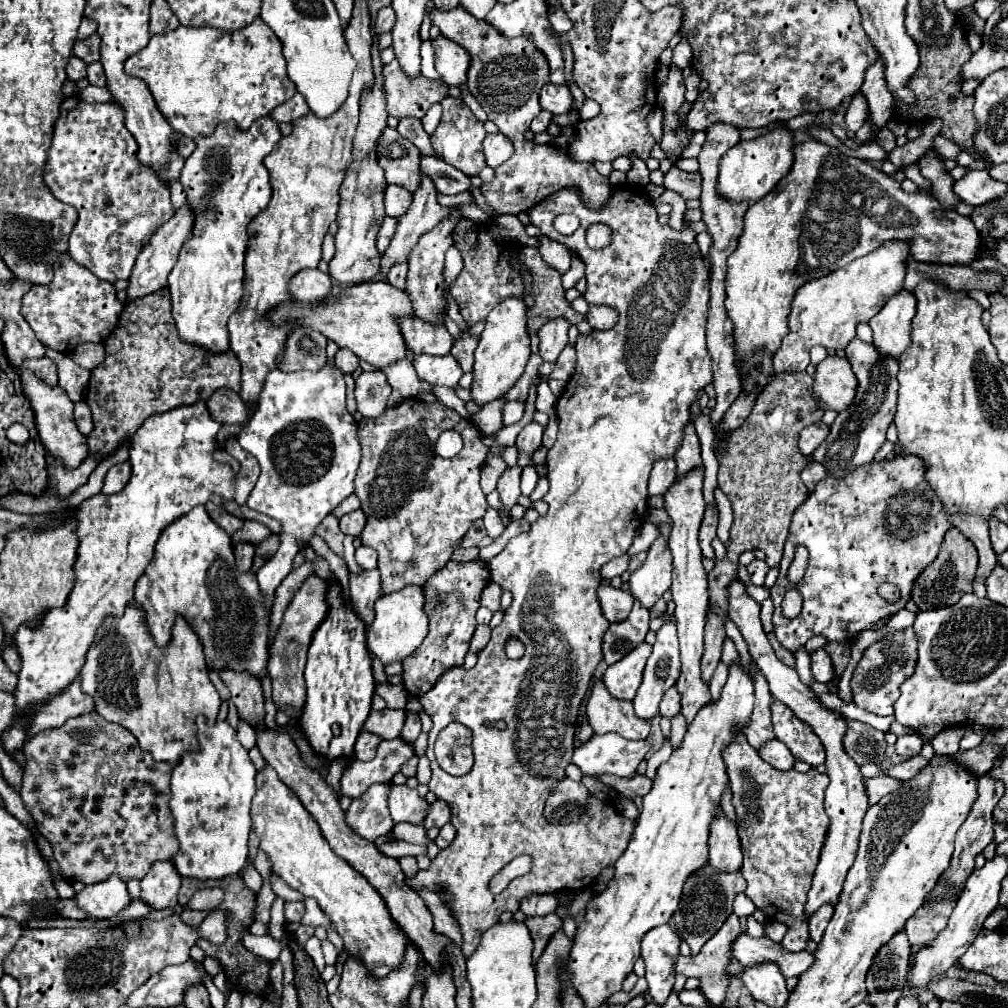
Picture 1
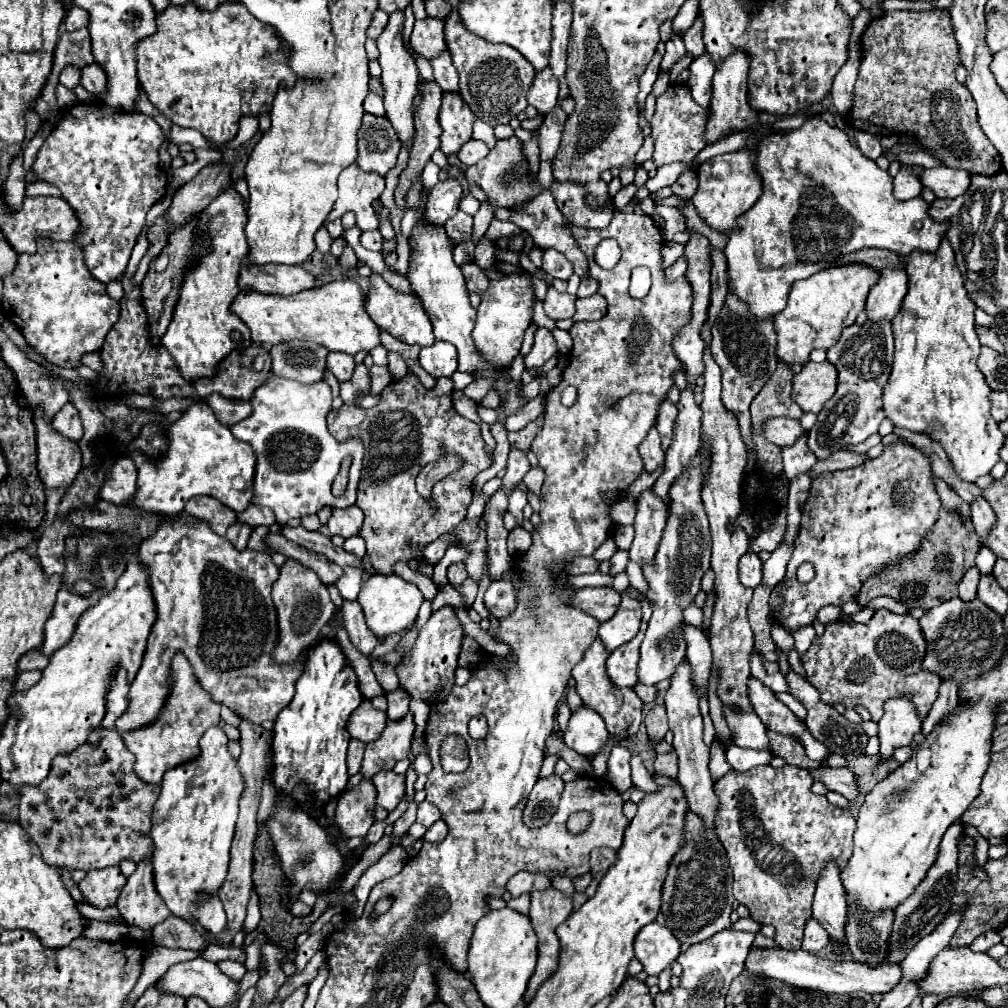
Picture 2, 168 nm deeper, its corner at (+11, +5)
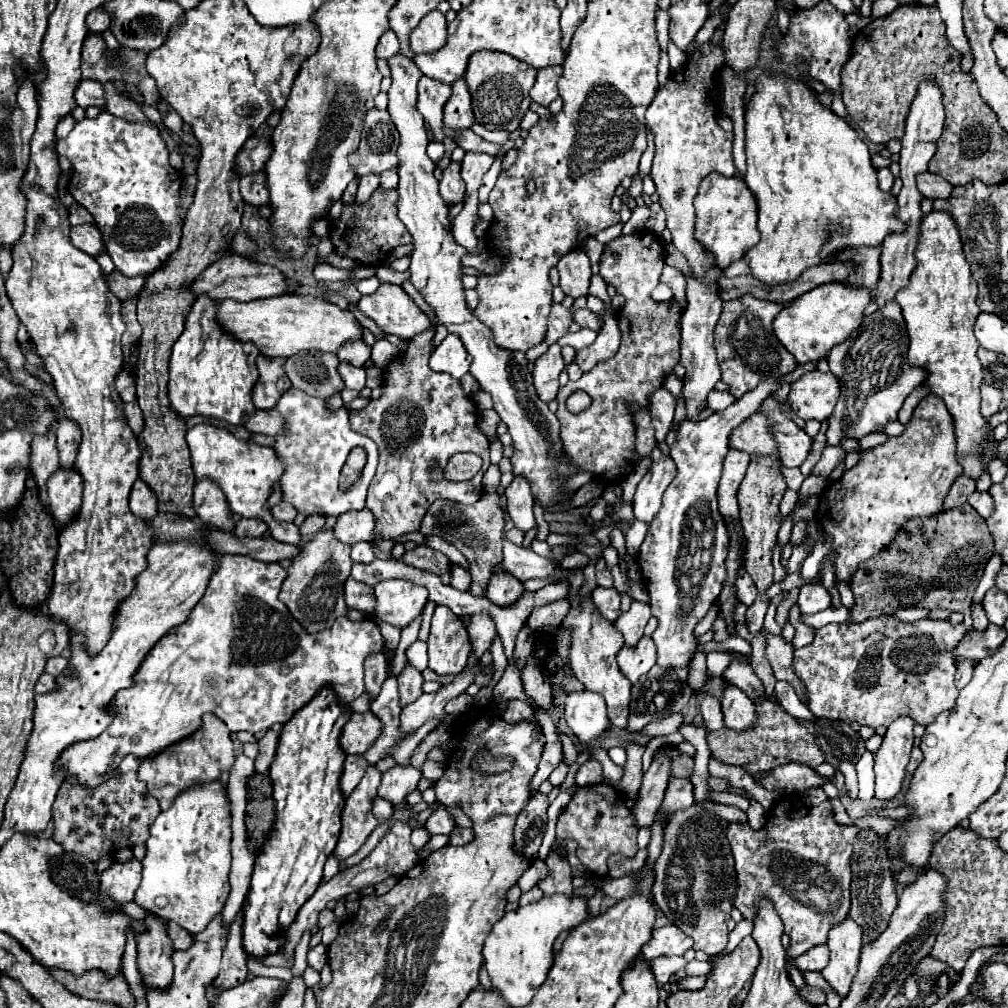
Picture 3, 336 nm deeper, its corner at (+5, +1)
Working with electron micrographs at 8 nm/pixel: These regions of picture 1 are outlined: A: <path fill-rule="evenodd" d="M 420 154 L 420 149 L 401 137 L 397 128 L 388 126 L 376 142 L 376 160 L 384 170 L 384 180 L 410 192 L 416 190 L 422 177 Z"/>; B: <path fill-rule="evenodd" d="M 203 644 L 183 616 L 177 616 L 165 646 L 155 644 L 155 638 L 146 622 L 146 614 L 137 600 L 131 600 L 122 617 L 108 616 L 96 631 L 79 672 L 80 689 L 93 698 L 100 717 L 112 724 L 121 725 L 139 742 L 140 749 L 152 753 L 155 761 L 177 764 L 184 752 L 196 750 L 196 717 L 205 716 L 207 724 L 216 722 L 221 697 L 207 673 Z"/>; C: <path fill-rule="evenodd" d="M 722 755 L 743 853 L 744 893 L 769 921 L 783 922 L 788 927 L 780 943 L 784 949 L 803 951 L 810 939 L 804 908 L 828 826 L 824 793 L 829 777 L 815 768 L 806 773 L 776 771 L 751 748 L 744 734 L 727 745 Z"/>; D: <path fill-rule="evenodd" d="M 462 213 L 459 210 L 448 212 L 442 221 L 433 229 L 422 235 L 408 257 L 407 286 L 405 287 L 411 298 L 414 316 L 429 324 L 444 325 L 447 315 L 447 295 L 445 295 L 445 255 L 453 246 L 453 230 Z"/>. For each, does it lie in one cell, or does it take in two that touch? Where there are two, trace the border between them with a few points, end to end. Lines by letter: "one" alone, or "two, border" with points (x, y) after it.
A: one
B: one
C: one
D: one

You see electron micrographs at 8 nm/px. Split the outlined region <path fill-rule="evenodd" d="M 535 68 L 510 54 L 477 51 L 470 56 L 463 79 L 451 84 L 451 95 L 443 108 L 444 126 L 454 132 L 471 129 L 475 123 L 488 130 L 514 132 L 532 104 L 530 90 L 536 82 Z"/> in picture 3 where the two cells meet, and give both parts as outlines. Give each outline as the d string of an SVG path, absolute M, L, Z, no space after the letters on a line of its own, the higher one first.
M477 51L470 56L463 80L471 94L475 123L488 130L514 132L532 104L530 90L536 82L535 68L510 54L497 51Z
M463 79L451 84L451 95L443 108L443 123L454 132L471 129L475 124L471 94Z

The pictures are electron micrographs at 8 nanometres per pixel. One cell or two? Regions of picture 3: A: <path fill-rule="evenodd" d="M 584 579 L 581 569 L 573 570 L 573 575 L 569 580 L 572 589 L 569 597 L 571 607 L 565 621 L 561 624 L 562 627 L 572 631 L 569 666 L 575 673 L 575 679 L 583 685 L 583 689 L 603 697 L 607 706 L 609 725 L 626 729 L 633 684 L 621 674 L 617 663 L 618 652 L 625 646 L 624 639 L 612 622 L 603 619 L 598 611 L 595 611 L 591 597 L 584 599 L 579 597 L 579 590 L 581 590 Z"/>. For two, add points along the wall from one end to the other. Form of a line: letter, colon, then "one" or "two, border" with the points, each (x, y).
A: one

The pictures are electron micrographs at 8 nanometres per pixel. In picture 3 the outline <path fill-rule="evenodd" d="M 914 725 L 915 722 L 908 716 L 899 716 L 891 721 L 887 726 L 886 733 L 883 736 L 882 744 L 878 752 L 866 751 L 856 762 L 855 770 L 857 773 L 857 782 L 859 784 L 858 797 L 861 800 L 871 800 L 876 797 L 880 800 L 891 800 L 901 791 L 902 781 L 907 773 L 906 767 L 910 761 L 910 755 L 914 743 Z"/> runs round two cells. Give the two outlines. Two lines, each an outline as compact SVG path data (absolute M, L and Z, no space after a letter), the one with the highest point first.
M899 716L887 726L882 744L875 754L874 797L891 800L901 791L902 781L914 743L915 722L908 716Z
M866 751L856 762L855 770L857 773L857 782L859 784L858 797L861 800L871 800L875 791L875 773L873 764L875 762L875 754Z

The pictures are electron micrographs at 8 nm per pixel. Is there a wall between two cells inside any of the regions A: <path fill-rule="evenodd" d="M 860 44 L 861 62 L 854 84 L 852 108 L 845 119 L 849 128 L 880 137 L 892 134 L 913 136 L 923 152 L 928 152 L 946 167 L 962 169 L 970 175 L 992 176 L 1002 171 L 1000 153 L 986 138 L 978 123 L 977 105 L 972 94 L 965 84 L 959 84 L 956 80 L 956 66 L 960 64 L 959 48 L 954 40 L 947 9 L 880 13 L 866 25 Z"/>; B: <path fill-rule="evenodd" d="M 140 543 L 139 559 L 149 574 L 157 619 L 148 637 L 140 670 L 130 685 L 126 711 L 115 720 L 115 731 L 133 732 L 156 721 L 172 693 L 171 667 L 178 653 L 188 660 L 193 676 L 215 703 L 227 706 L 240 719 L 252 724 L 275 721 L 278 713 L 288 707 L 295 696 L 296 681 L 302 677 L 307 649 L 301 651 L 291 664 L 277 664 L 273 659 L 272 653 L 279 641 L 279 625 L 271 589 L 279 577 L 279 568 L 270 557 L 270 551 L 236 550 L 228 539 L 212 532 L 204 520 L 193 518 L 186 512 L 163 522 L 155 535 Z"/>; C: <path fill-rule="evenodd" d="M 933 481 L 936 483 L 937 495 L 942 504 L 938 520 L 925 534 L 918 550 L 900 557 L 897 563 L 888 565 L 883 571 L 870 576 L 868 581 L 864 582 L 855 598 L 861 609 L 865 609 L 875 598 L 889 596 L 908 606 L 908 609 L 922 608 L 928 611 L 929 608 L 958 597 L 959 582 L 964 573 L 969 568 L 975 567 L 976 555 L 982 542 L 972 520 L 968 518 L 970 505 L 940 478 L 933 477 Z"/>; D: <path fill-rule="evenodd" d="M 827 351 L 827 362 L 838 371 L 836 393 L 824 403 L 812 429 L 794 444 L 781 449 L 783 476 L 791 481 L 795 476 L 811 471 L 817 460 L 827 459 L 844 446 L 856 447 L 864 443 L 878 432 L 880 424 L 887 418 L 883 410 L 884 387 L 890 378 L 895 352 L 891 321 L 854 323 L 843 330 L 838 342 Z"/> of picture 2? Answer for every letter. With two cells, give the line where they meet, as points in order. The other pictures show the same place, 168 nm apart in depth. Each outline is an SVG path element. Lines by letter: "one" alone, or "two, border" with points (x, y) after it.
A: one
B: one
C: two, border (942, 507), (958, 511), (967, 517)
D: two, border (806, 434), (807, 446), (817, 459)

